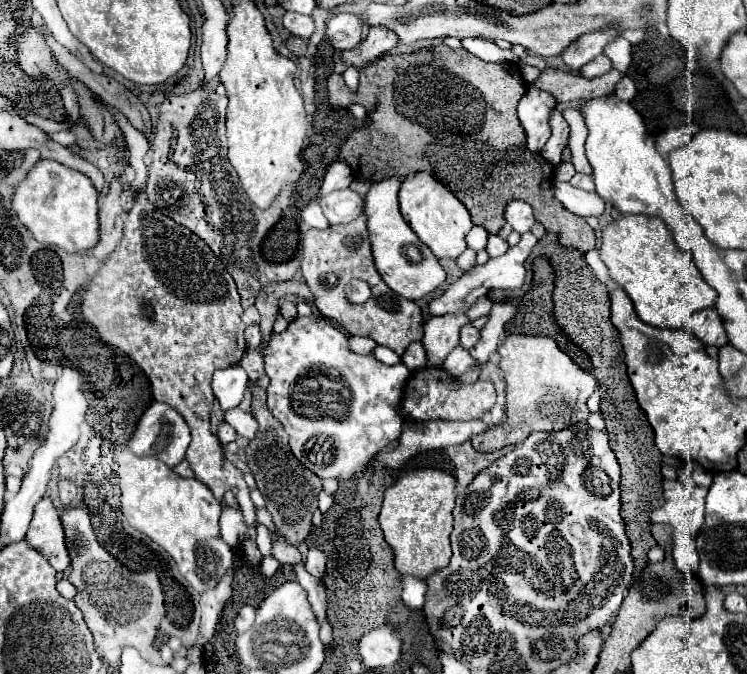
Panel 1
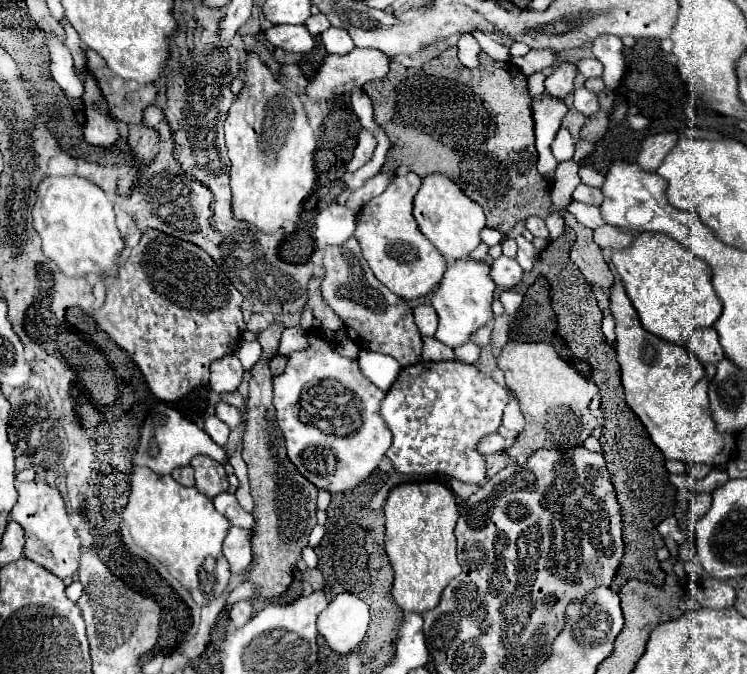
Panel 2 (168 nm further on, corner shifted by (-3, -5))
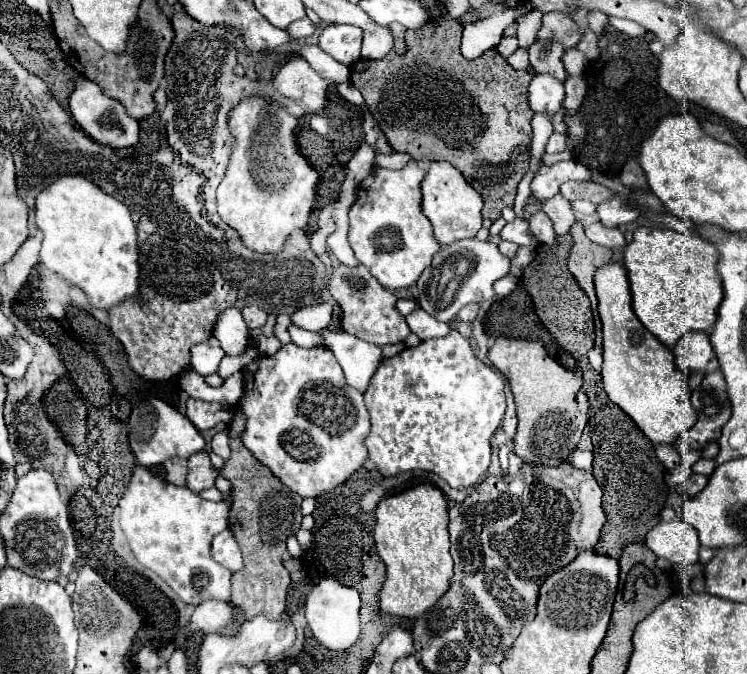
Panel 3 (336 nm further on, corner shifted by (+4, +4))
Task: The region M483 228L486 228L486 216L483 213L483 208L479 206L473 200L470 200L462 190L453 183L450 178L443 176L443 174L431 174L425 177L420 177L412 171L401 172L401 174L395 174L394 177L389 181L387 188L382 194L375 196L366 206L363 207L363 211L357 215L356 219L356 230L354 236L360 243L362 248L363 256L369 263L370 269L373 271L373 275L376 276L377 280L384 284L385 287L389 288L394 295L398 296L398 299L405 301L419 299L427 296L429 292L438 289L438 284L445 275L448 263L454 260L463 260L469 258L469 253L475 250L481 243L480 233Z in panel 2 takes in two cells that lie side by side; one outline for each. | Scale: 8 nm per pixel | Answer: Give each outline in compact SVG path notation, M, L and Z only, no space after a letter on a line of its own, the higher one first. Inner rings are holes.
M412 171L395 174L382 194L375 196L357 215L354 236L377 280L405 301L427 296L438 289L448 261L421 234L412 214L415 194L422 177Z
M443 174L422 177L421 188L413 200L412 214L421 234L448 262L468 259L469 253L481 243L481 230L486 228L483 208L470 200L450 178Z

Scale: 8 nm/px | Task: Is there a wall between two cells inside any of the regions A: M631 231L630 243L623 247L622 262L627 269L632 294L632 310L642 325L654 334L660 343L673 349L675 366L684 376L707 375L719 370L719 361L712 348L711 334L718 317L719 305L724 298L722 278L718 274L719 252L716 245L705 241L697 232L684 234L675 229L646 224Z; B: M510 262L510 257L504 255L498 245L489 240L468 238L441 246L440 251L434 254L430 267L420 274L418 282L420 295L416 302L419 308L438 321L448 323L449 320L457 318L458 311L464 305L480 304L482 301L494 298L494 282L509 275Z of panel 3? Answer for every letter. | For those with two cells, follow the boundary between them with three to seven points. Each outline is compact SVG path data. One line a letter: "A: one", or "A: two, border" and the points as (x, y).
A: two, border (708, 334), (700, 330), (691, 330), (684, 334), (673, 348)
B: one

